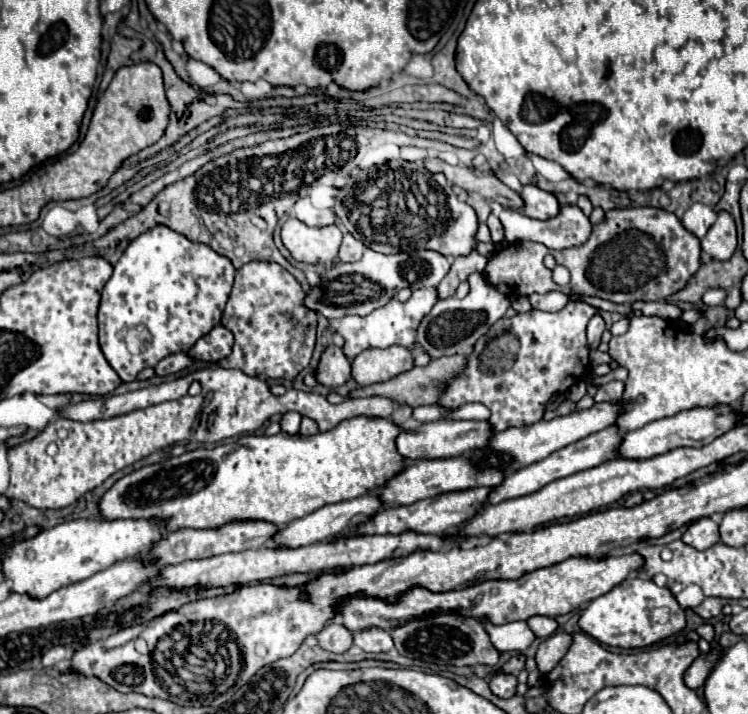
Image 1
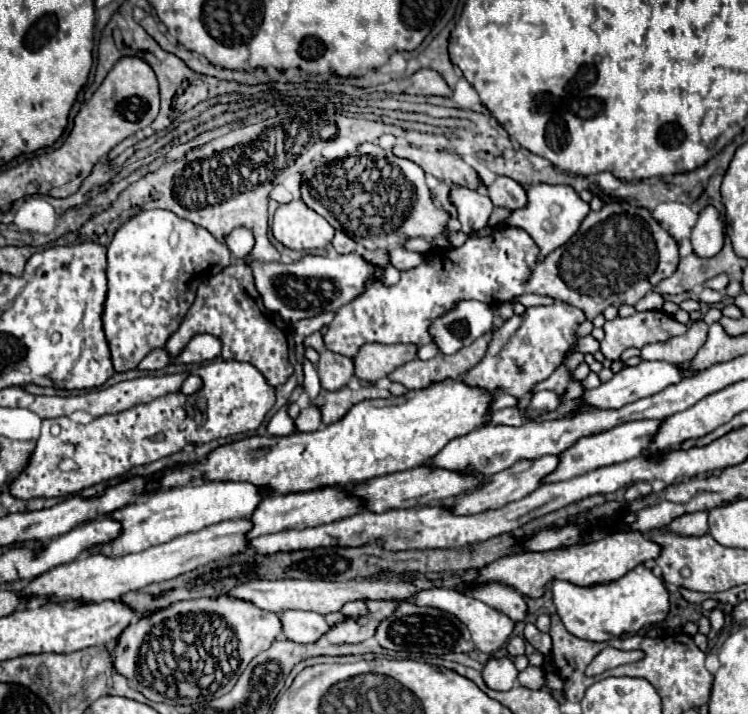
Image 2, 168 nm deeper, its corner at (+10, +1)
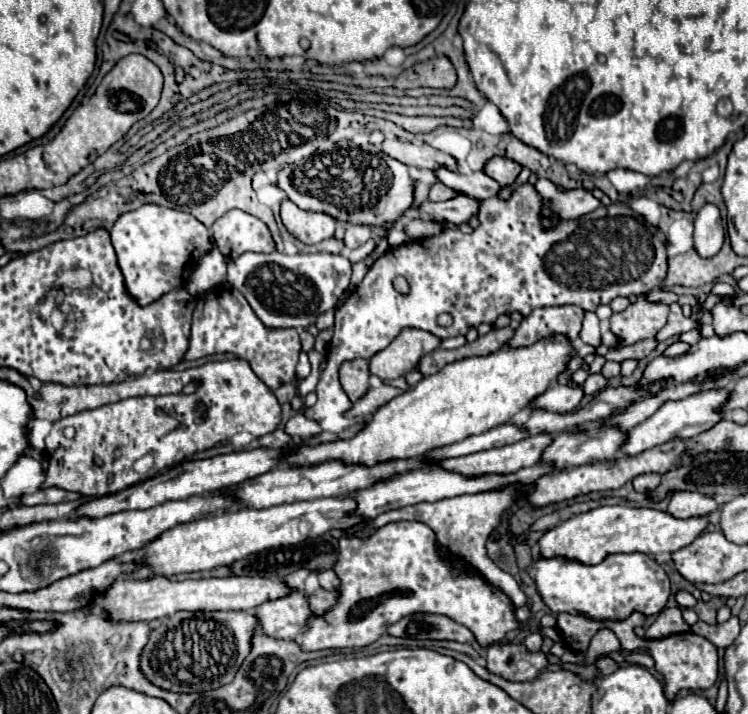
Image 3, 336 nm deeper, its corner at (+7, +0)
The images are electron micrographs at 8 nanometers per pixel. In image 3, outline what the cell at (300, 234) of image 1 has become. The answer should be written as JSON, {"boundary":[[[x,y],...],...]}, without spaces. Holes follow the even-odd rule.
{"boundary":[[[282,200],[280,218],[284,226],[304,244],[318,244],[326,238],[332,238],[336,230],[336,220],[330,214],[306,212],[288,200]]]}

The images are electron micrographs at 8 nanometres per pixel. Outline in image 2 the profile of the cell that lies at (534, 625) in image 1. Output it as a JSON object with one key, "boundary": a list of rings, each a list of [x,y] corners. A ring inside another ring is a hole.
{"boundary":[[[493,583],[493,585],[473,587],[469,591],[469,595],[477,597],[479,601],[487,603],[489,607],[505,613],[515,623],[527,621],[527,603],[525,603],[525,599],[515,589],[509,589],[505,585]]]}

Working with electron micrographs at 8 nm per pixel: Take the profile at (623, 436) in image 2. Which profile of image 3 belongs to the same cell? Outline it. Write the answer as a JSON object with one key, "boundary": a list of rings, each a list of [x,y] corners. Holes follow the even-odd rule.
{"boundary":[[[712,388],[712,390],[700,390],[688,398],[682,400],[666,400],[650,418],[646,418],[644,422],[640,422],[638,426],[632,428],[632,438],[628,438],[628,442],[620,448],[620,450],[628,450],[628,454],[640,454],[648,448],[660,446],[664,442],[676,440],[676,438],[694,438],[710,428],[714,428],[726,412],[726,402],[730,398],[730,388]]]}

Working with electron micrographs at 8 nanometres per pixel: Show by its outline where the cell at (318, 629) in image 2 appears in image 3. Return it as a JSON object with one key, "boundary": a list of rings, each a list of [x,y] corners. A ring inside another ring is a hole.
{"boundary":[[[300,568],[300,570],[280,578],[290,588],[290,594],[286,594],[282,598],[276,598],[276,600],[262,602],[260,606],[256,606],[254,616],[258,618],[264,634],[268,634],[272,638],[278,638],[278,640],[298,640],[298,636],[304,634],[304,626],[308,626],[308,614],[312,614],[312,610],[308,606],[308,600],[304,596],[304,582],[310,574],[312,572],[308,568]]]}

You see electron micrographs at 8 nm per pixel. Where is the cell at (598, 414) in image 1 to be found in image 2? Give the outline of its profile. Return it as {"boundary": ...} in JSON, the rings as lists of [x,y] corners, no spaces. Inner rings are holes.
{"boundary":[[[641,361],[639,365],[635,367],[625,367],[621,373],[613,375],[611,381],[607,383],[601,383],[597,389],[591,389],[591,391],[585,391],[581,401],[583,405],[591,407],[591,409],[599,409],[599,411],[615,411],[615,409],[621,409],[633,401],[639,401],[639,399],[645,399],[645,397],[651,397],[659,391],[663,391],[665,387],[673,385],[673,383],[679,383],[685,375],[691,375],[691,373],[685,373],[685,371],[679,371],[673,363],[667,363],[667,361]]]}

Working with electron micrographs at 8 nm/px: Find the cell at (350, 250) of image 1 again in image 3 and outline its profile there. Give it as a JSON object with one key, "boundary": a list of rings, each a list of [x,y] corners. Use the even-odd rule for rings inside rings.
{"boundary":[[[350,224],[346,228],[346,234],[344,234],[344,242],[348,248],[358,248],[362,246],[366,240],[370,240],[370,232],[372,228],[366,226],[366,224]]]}

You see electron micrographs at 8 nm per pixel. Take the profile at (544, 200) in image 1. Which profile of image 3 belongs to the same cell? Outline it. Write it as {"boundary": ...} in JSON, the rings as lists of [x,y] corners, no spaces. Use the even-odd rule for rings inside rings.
{"boundary":[[[440,166],[434,170],[434,174],[438,182],[442,182],[444,186],[458,190],[466,196],[474,196],[474,198],[488,198],[500,190],[496,182],[492,182],[492,178],[488,178],[484,172],[472,172],[470,176],[464,176],[464,174],[458,174]]]}

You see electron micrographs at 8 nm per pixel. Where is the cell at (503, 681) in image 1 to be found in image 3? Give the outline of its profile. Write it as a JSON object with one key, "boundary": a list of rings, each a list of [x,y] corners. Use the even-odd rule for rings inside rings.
{"boundary":[[[490,644],[486,668],[512,682],[536,680],[548,666],[548,656],[538,650],[530,652],[524,644]]]}

